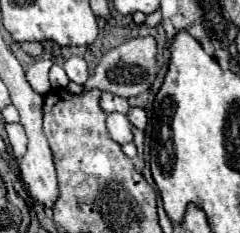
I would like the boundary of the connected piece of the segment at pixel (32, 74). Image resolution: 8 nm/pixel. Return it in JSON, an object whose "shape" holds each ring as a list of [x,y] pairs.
{"shape":[[[39,60],[27,70],[27,80],[29,80],[29,84],[33,86],[35,92],[43,94],[43,92],[47,92],[51,88],[51,84],[49,84],[49,70],[51,70],[53,64],[55,64],[53,60]]]}

